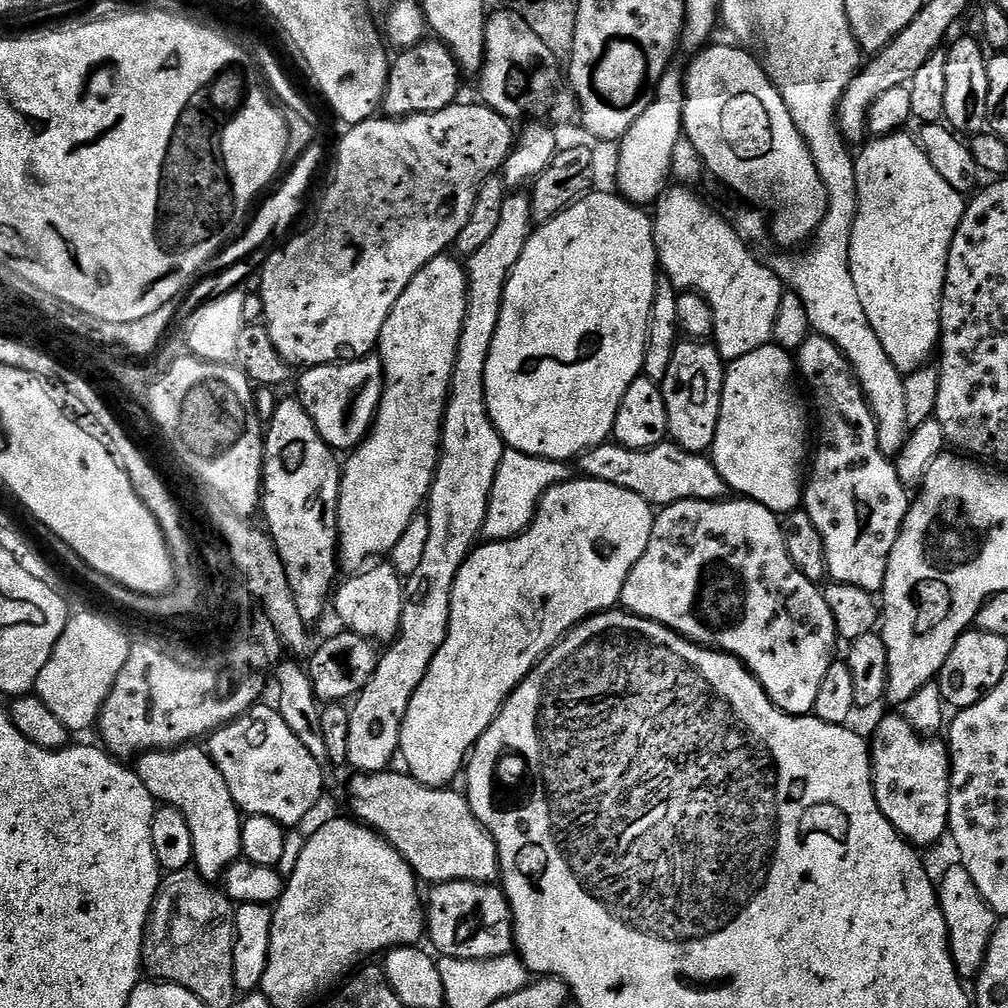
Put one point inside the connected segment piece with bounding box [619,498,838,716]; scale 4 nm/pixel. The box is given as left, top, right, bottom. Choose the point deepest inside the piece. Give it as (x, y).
(717, 572)

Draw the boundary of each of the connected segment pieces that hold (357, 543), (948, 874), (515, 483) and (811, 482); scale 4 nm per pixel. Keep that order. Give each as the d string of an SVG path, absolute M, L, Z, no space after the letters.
M445 254L434 258L434 262L422 266L422 270L418 270L418 274L414 274L410 286L406 286L406 290L402 290L402 298L398 298L398 302L394 302L394 310L390 310L390 318L386 318L386 326L382 326L378 355L380 365L384 367L384 393L380 399L380 405L376 407L376 418L372 422L372 431L365 436L363 442L356 448L351 449L349 456L352 457L348 461L346 459L343 461L340 473L340 497L338 498L338 514L336 515L336 531L338 533L338 564L343 571L345 568L345 573L355 574L361 571L369 562L375 561L377 558L387 557L392 548L398 546L398 538L402 538L402 534L406 534L406 526L410 526L413 518L425 507L428 492L432 488L432 480L436 477L436 467L440 461L444 407L448 405L448 391L452 385L452 371L456 361L458 342L462 338L462 326L466 318L467 305L468 273L465 265L455 255Z
M959 862L953 864L953 868L946 869L944 877L938 880L940 909L946 918L948 948L952 951L956 973L961 980L972 982L984 970L988 958L988 947L992 941L998 917L986 902L986 898L982 898L978 886L974 886L974 878L970 878L970 870L966 870Z
M505 447L502 462L498 466L498 474L494 478L494 486L490 494L490 502L486 510L486 522L482 533L485 541L509 540L524 531L536 516L536 508L544 493L556 484L569 479L569 465L562 460L543 460L537 456L527 456L518 450Z
M808 334L805 335L804 345L795 353L794 363L803 379L805 376L812 380L812 400L820 411L820 445L817 448L815 445L814 459L806 476L802 497L803 511L810 514L810 522L818 526L822 542L826 542L829 577L837 584L849 584L873 594L879 593L886 582L890 552L898 542L902 522L908 513L910 492L908 496L899 474L896 473L897 465L884 456L878 446L876 416L870 410L864 391L860 389L844 352L838 350L838 346L830 342L830 338Z

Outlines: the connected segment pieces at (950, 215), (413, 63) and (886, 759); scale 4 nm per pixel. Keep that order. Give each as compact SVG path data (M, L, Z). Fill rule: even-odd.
M895 131L892 135L877 136L869 139L867 143L859 149L855 157L856 162L856 196L859 198L858 210L856 211L856 221L852 231L852 241L850 242L850 266L858 286L858 298L866 310L866 318L870 318L870 326L874 326L874 334L878 334L878 342L882 342L882 350L894 362L894 366L901 374L916 372L919 368L925 367L928 360L933 359L940 343L940 303L943 302L944 283L947 278L948 255L951 250L951 243L954 242L955 232L962 222L963 214L966 207L965 193L954 190L934 166L930 166L930 158L922 150L919 139L915 135L907 136L907 131Z
M425 38L412 48L405 48L391 61L388 88L384 91L383 111L389 117L413 116L437 112L457 103L462 73L455 58L441 40Z
M903 715L884 716L876 733L870 736L872 785L882 814L898 835L909 844L925 850L948 832L952 757L940 738L925 738L916 732Z

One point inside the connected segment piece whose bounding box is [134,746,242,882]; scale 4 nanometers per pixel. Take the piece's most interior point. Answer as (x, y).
(186, 778)

